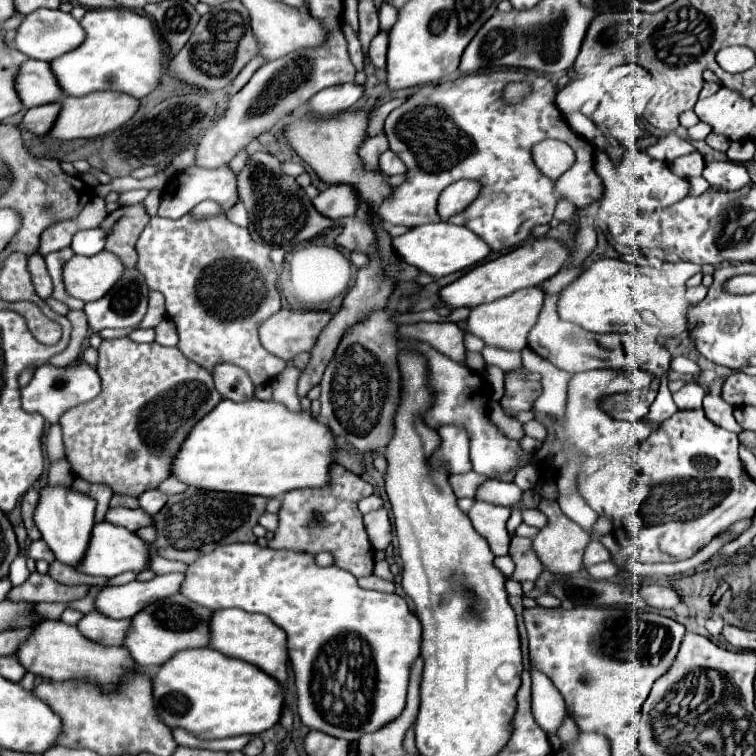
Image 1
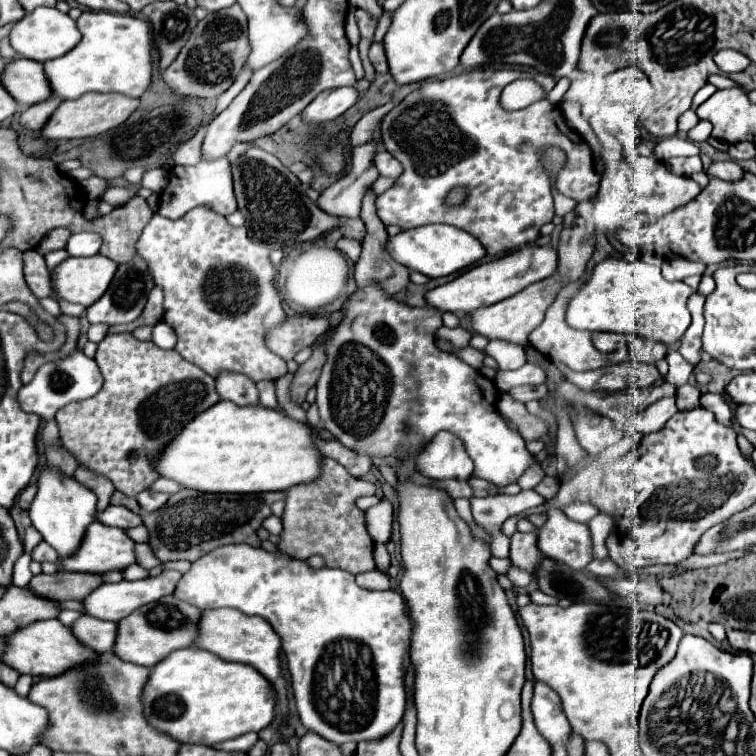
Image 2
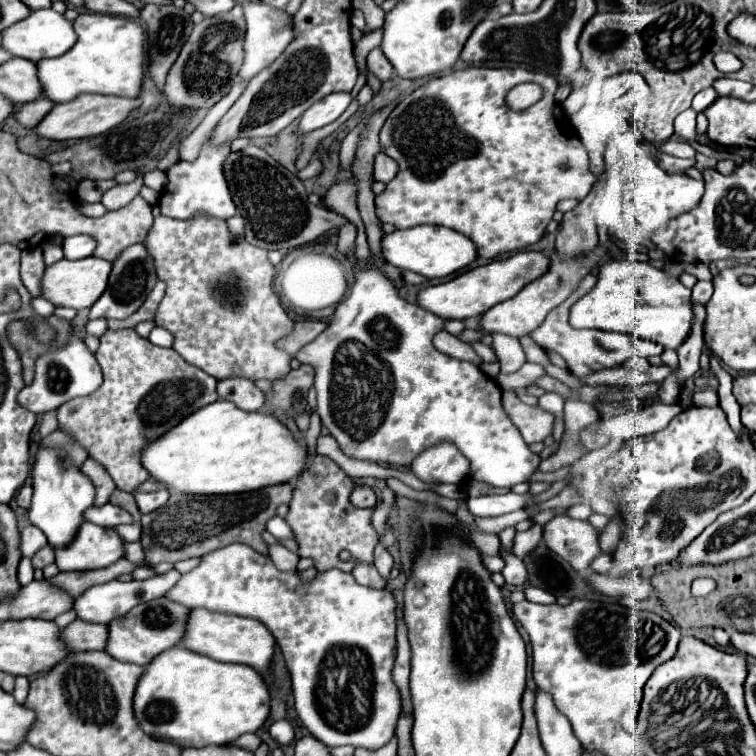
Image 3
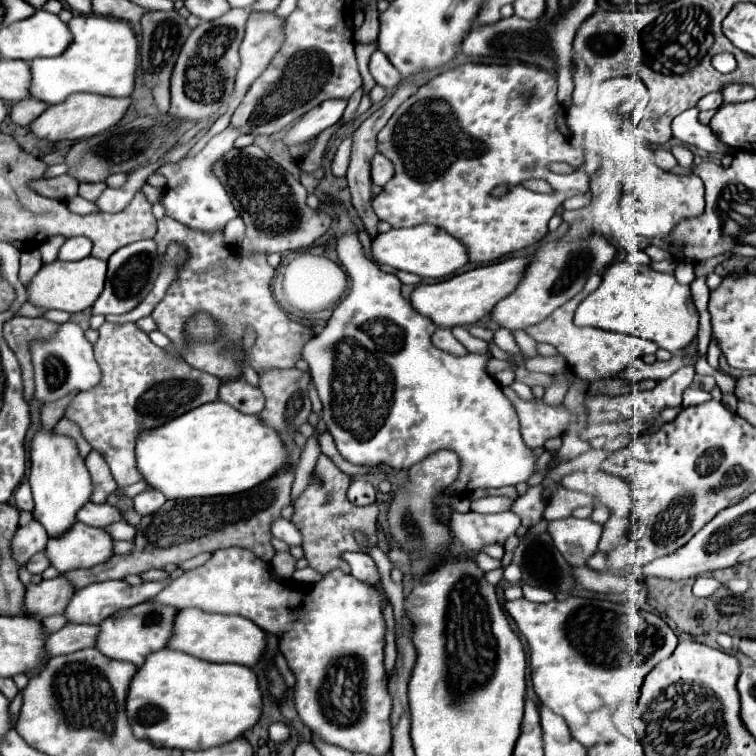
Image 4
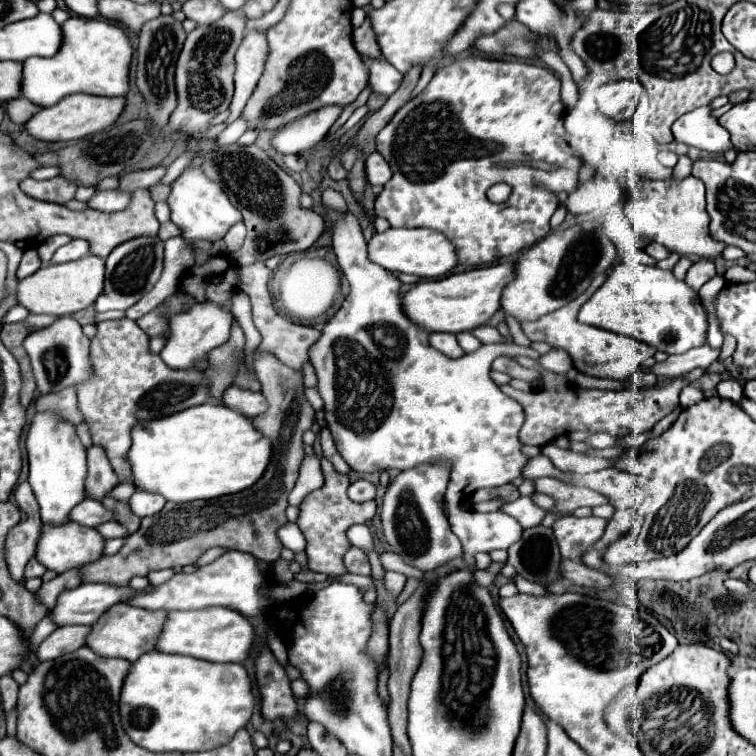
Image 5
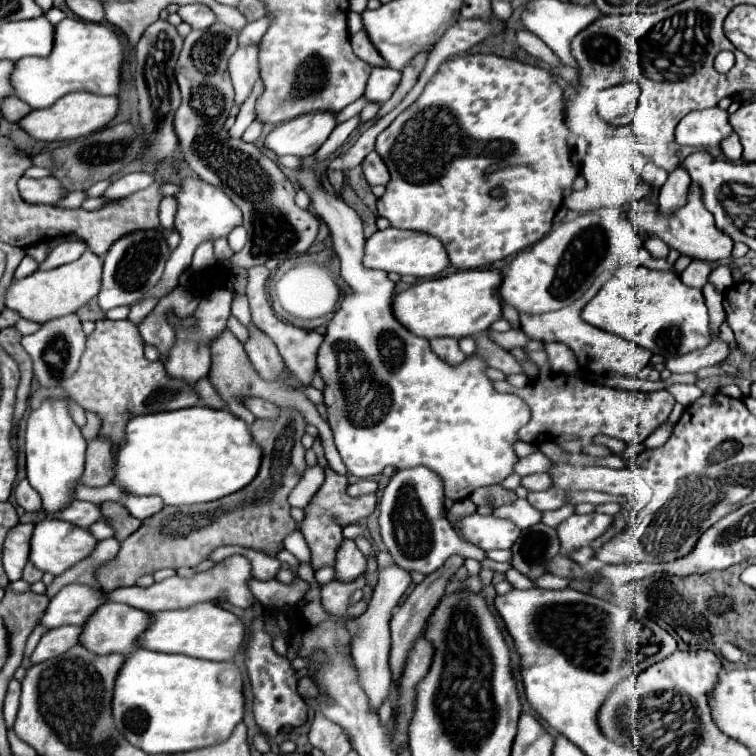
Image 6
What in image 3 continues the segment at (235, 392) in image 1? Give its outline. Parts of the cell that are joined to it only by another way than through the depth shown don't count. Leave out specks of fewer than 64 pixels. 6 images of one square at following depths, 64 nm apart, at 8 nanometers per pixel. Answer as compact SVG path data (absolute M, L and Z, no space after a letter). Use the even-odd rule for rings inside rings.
M228 378L218 382L218 396L234 402L242 410L260 410L264 406L264 394L248 378Z

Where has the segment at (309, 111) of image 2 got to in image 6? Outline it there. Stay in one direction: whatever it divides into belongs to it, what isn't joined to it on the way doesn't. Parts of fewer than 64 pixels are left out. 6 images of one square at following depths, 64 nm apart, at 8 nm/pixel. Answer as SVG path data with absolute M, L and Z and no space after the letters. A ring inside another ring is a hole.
M332 112L304 114L276 126L266 138L266 148L270 148L276 156L294 154L304 158L314 154L324 144L334 126L336 124Z

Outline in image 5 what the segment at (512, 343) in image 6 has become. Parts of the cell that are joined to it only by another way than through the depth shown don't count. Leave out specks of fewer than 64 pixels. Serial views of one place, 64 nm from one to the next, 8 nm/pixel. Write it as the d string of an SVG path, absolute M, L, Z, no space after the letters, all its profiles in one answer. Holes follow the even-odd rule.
M483 325L474 329L473 335L476 336L482 344L504 343L504 338L502 338L498 330L490 325Z

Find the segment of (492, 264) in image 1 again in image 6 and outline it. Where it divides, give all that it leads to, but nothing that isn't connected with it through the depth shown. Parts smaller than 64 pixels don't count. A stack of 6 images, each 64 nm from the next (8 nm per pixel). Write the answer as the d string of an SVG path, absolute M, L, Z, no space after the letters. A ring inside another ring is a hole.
M462 270L444 278L424 280L400 292L394 300L396 318L416 336L422 338L464 338L476 336L502 318L502 300L498 296L502 284L500 270Z

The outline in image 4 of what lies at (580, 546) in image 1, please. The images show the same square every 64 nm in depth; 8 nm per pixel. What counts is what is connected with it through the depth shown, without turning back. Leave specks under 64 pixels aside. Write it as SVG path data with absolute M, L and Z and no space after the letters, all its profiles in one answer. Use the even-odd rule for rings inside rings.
M574 516L552 520L548 524L548 534L556 544L558 552L570 566L584 564L598 550L598 540L602 534L602 526L594 524L590 518L580 520Z

